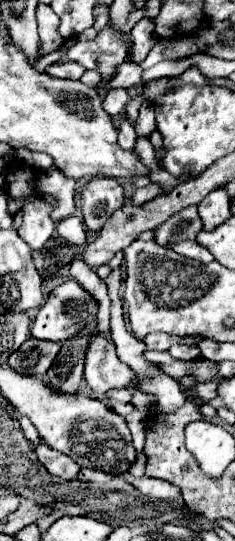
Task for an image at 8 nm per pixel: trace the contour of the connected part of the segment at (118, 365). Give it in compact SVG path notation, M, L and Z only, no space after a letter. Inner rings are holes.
M97 334L91 336L89 348L85 352L83 378L93 392L103 394L111 388L129 388L137 376L117 358L115 344Z

